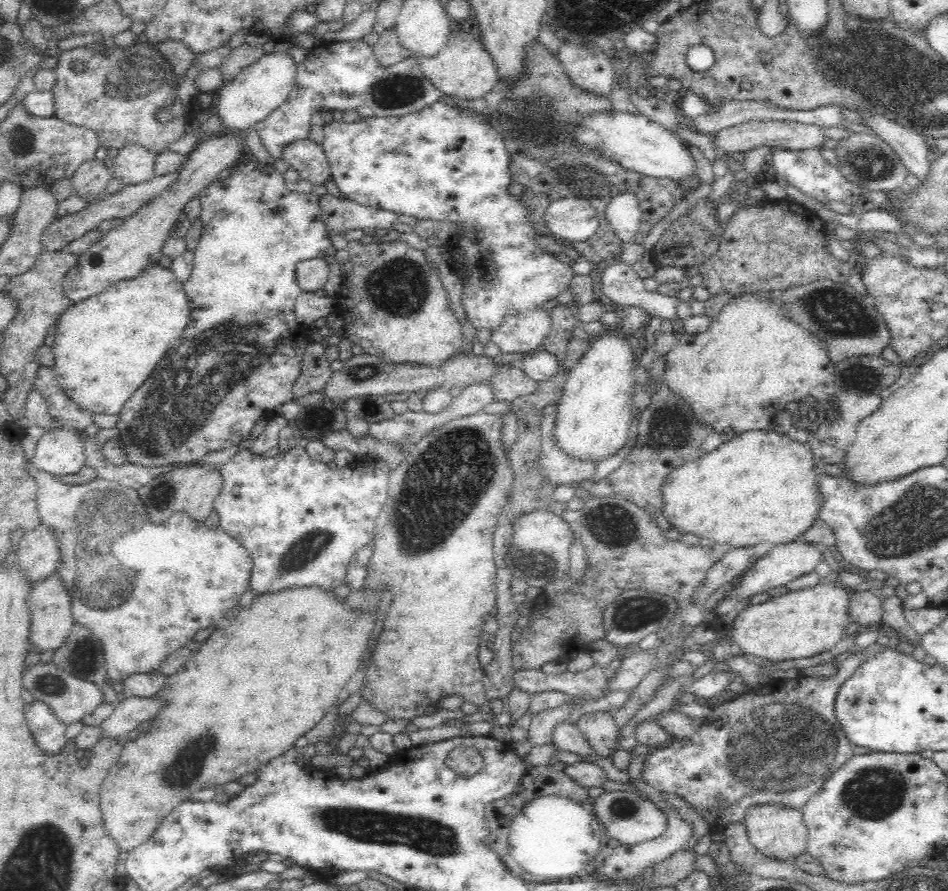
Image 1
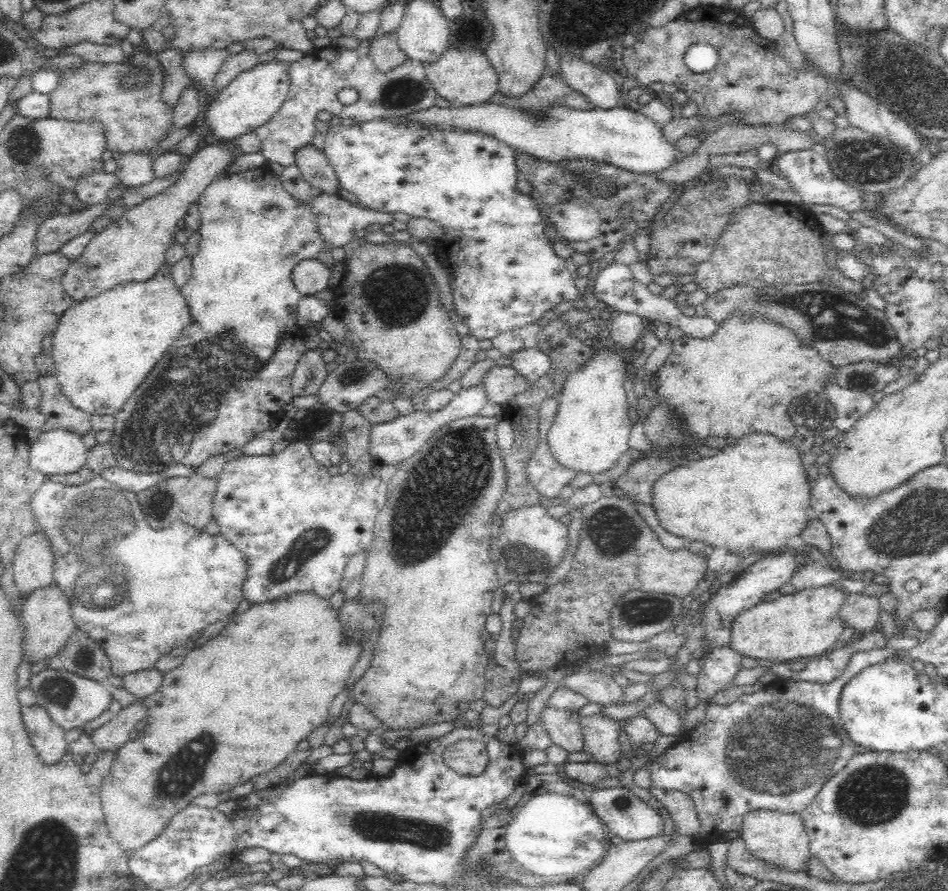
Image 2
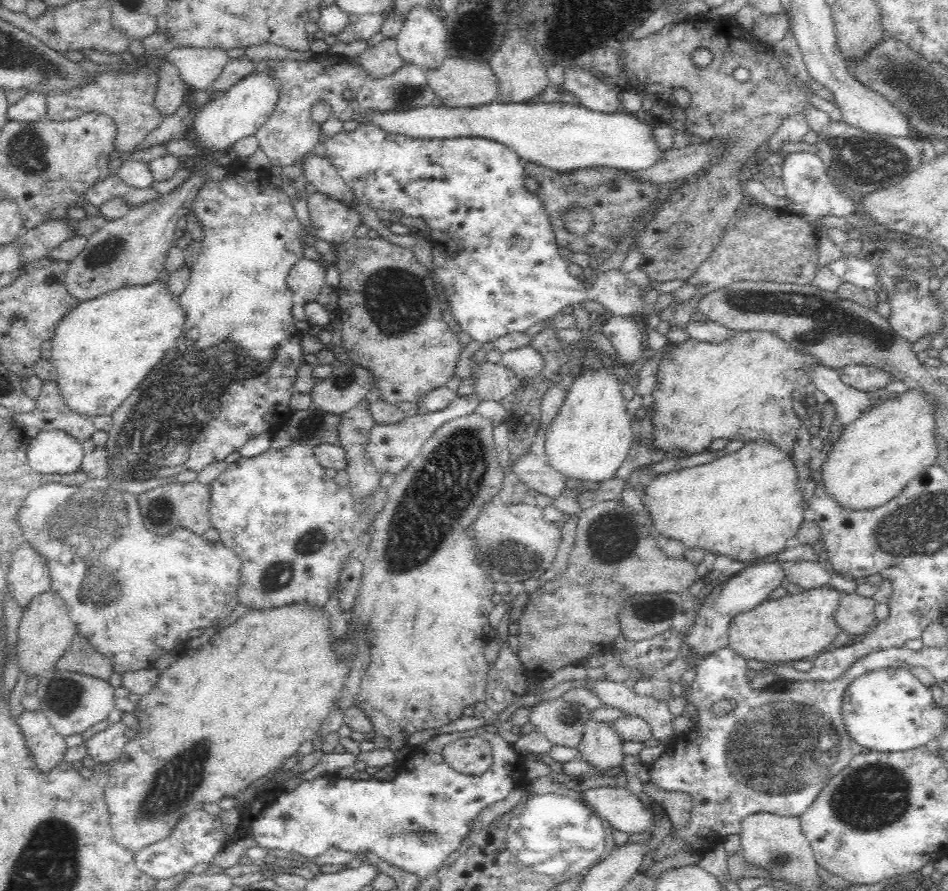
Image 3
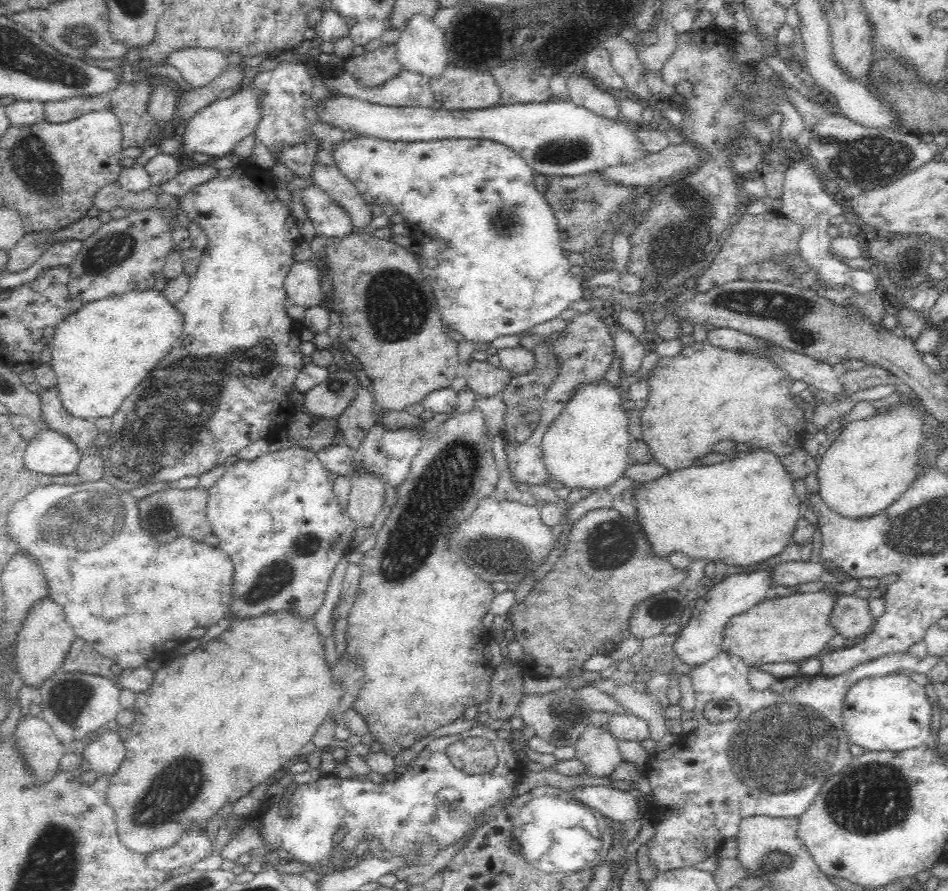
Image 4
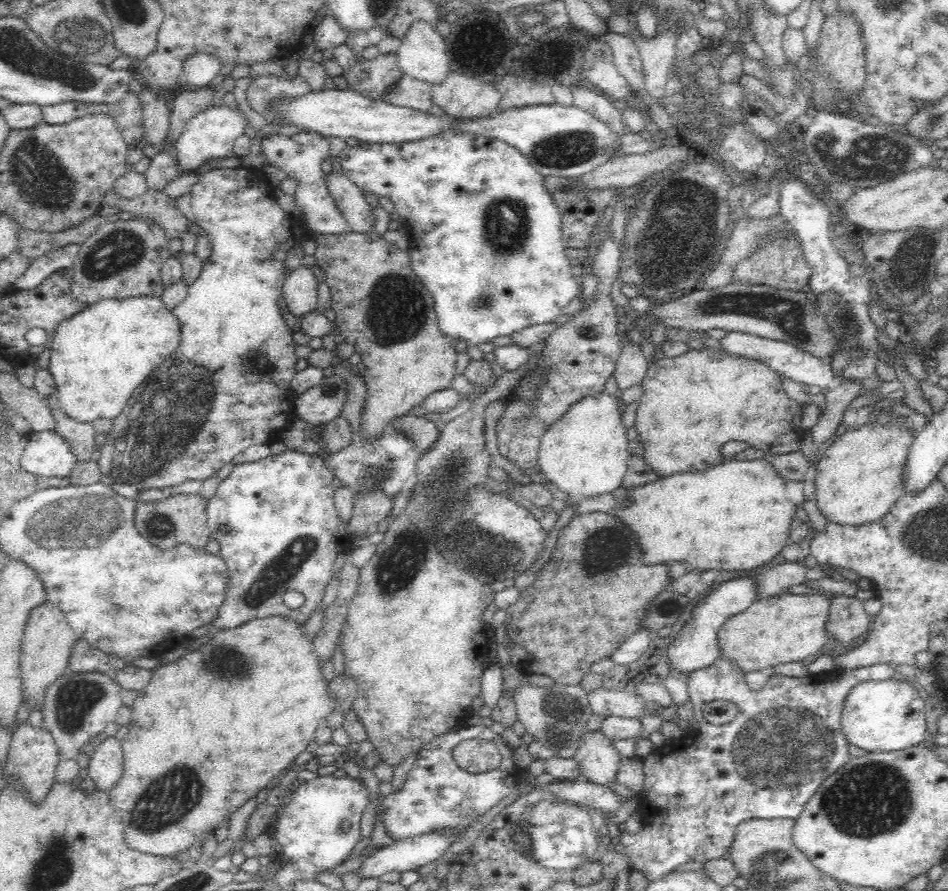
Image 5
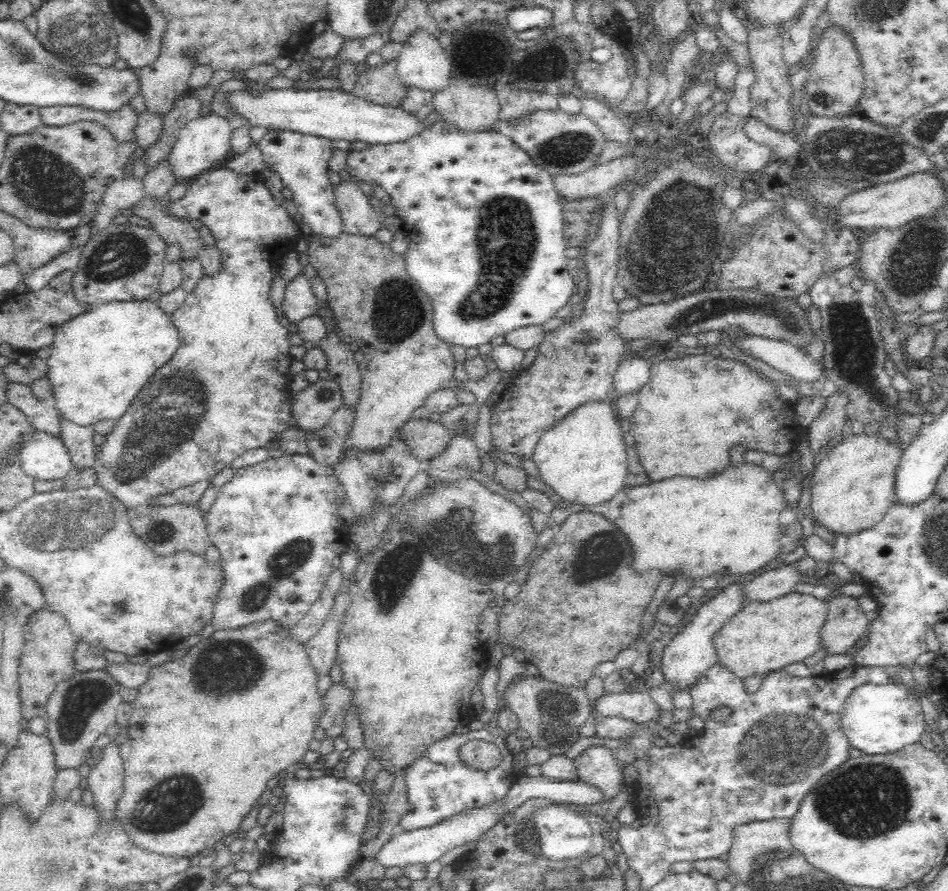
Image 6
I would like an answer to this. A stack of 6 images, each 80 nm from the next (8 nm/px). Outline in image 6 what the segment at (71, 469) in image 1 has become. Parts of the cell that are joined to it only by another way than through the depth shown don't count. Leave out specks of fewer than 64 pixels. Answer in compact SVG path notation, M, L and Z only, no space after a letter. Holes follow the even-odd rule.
M38 430L26 442L18 459L22 470L34 480L60 480L73 468L60 437Z

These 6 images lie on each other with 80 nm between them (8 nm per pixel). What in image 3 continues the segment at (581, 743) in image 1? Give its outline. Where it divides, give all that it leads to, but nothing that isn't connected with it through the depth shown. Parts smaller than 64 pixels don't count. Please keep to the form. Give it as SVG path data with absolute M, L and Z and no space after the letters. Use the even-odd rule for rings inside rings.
M564 697L552 698L526 707L528 722L547 738L553 746L577 748L581 741L584 724L592 711L580 701L568 701Z

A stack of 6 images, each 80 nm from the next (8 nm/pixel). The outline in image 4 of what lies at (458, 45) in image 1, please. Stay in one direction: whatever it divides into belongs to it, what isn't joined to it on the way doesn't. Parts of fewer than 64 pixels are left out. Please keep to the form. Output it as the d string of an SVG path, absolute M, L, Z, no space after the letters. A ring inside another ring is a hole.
M450 64L429 86L442 108L450 111L480 111L499 105L501 91L488 72L476 72L468 66Z

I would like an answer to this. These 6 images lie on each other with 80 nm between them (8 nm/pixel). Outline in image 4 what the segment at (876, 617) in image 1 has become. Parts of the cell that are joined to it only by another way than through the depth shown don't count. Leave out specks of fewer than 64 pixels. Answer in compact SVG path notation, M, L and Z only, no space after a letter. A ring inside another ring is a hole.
M839 593L829 616L829 623L835 634L844 638L856 638L871 631L874 618L870 613L868 600L854 594Z

